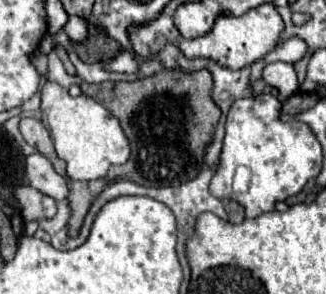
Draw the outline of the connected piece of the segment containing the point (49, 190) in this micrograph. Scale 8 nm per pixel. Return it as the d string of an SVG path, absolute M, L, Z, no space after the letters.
M33 153L27 157L25 177L31 187L41 191L43 195L53 197L55 201L67 199L67 195L69 195L67 181L53 169L51 161L47 157L43 157L41 153Z

